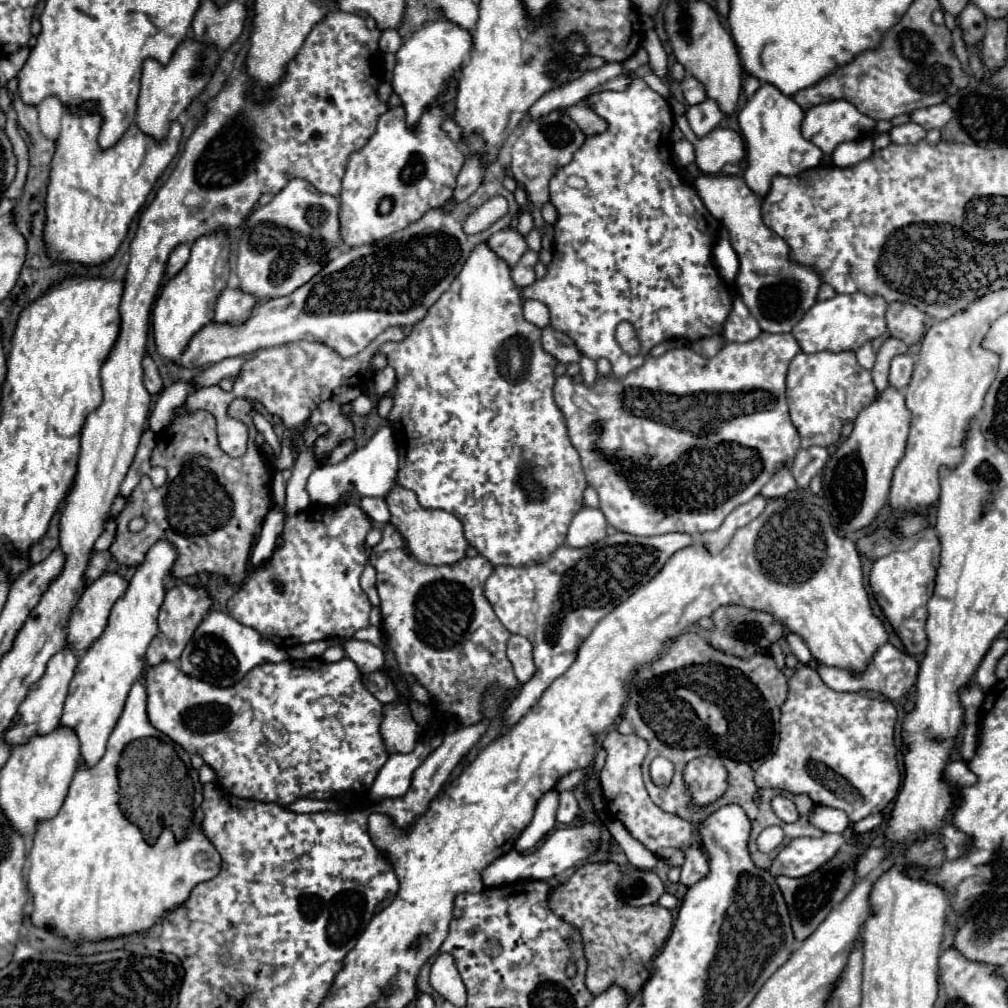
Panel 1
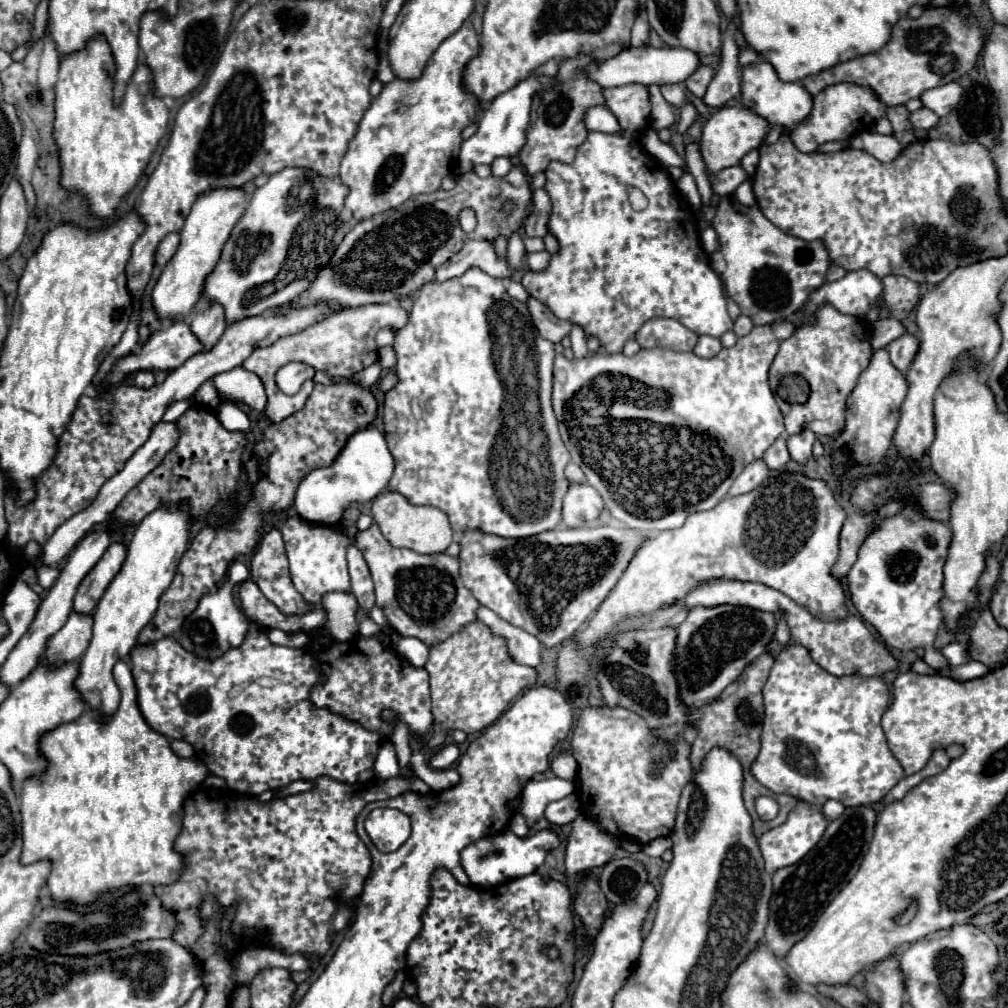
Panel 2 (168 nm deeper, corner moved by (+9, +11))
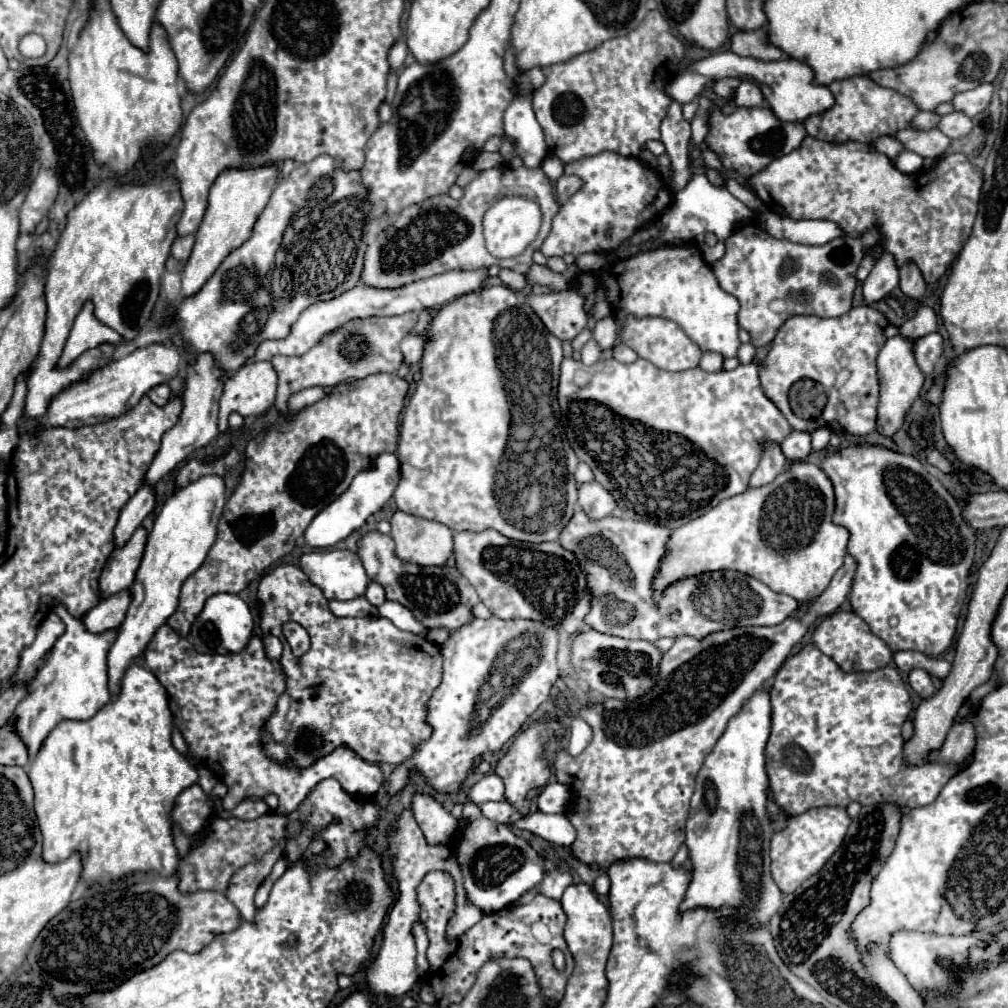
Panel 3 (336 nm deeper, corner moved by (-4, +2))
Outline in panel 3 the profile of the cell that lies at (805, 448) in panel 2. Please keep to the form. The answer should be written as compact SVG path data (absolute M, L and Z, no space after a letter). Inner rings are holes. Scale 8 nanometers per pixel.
M821 427L821 429L813 431L813 433L811 433L811 447L813 447L813 451L823 451L823 449L827 449L829 437L831 437L831 431L829 431L827 427Z

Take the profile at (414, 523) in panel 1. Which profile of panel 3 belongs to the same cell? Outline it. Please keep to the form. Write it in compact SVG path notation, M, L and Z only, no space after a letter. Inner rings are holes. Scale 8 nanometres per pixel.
M395 511L391 517L391 537L395 541L397 557L415 565L445 565L445 561L453 557L453 531L437 521Z

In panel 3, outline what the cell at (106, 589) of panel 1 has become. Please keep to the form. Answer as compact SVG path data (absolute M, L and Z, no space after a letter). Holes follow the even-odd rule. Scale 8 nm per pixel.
M139 527L139 529L135 529L131 539L123 547L119 547L117 551L111 553L111 557L105 563L101 577L99 577L99 593L101 593L99 597L101 599L107 599L107 597L117 595L119 591L131 587L137 567L143 557L145 541L147 541L147 531L143 527Z

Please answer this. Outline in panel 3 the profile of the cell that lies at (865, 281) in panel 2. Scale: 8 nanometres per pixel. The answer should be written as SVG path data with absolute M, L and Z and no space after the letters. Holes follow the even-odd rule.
M881 255L863 283L863 299L869 305L879 303L885 297L889 297L897 285L899 285L899 269L895 267L893 257Z

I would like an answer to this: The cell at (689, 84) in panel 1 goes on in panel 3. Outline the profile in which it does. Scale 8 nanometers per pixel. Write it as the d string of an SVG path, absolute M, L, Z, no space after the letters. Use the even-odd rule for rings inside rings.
M719 79L719 81L715 81L713 91L715 91L715 95L719 95L723 99L729 99L729 97L733 97L739 83L741 83L741 79Z

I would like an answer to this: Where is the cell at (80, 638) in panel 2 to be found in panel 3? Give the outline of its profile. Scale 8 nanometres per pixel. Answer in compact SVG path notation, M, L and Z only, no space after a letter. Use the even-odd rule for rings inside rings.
M121 591L109 599L99 601L99 605L95 605L85 617L83 617L83 625L87 627L89 633L105 633L105 631L113 631L117 629L123 619L125 619L125 611L129 607L129 591Z

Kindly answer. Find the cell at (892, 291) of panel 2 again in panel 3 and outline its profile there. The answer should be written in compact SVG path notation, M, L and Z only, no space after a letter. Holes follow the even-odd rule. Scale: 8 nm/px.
M907 263L905 267L899 269L899 287L911 299L919 299L925 293L927 285L915 263Z

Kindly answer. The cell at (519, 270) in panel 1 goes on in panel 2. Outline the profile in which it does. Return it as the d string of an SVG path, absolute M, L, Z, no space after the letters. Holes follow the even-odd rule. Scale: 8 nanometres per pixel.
M544 188L534 190L532 202L534 202L534 208L530 218L527 218L525 222L524 230L529 237L543 238L548 233L550 210L552 210L548 192Z

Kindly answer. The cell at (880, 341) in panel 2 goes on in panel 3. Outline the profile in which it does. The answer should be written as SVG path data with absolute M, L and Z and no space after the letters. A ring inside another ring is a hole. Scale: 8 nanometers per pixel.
M921 307L919 313L899 327L899 335L907 341L917 341L923 335L937 331L937 315L929 307Z

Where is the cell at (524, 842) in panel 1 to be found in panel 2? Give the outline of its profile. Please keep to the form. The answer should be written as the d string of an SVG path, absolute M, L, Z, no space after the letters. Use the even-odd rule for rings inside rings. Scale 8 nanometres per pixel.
M544 778L540 782L528 782L522 790L522 816L528 820L532 826L538 818L542 818L544 808L554 802L562 800L568 794L574 792L574 782L572 780L562 780L562 778Z

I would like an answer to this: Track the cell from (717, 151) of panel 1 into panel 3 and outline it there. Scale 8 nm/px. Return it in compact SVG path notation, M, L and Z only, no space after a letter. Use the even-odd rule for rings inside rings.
M717 107L711 113L711 135L705 137L709 147L719 155L725 169L741 177L753 177L763 171L773 159L787 155L805 139L803 123L783 123L769 107L739 107L731 115L723 115Z

